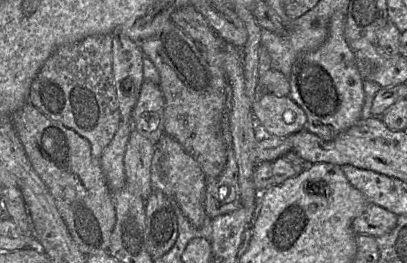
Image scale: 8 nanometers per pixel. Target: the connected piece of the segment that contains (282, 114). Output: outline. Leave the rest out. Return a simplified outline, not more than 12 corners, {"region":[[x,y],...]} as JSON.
{"region":[[263,92],[251,104],[256,139],[305,129],[304,110],[289,96]]}

